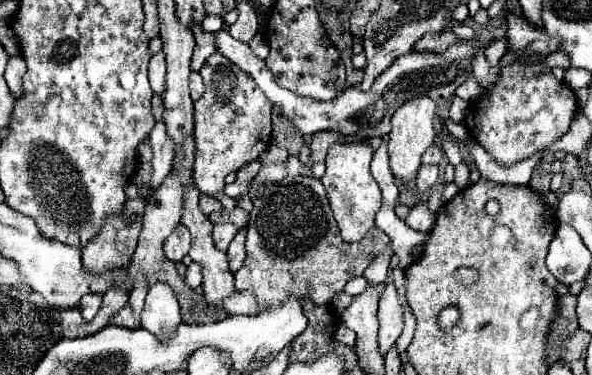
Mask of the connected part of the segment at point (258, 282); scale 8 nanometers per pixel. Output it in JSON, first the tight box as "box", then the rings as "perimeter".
{"box":[235,176,389,308],"perimeter":[[[287,176],[283,182],[271,184],[253,200],[249,216],[247,258],[235,274],[235,288],[255,292],[261,308],[277,306],[289,296],[329,304],[351,278],[361,276],[373,258],[389,246],[387,234],[379,228],[371,228],[361,242],[343,242],[323,184],[313,176]]]}

